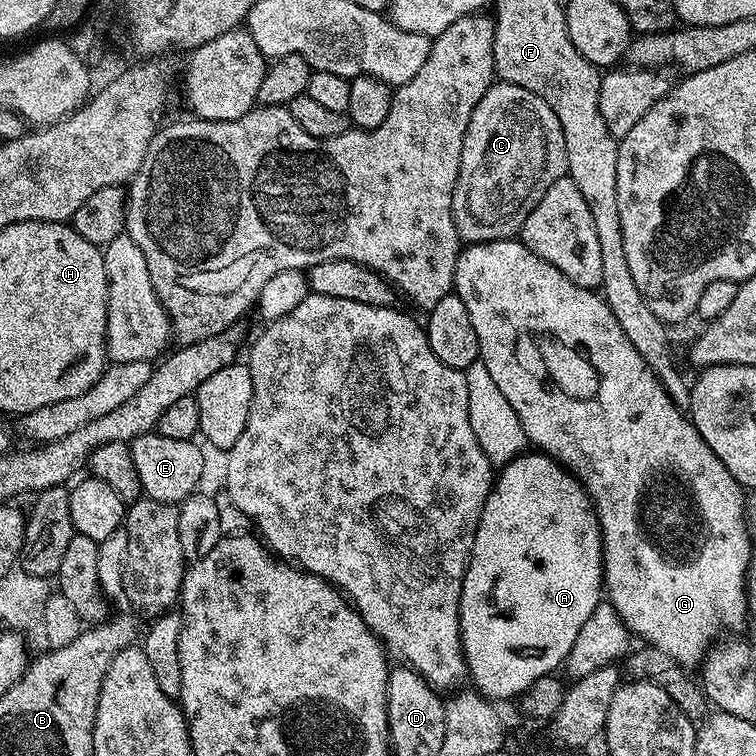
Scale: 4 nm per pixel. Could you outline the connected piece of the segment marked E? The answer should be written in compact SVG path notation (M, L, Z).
M159 431L147 432L134 438L130 447L134 458L134 468L138 470L141 493L158 502L170 502L179 506L186 497L197 491L201 487L200 479L204 476L204 452L196 443L195 439L166 438L161 436Z

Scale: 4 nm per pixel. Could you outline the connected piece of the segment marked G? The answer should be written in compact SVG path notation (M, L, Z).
M520 239L491 240L461 247L454 270L454 292L462 298L462 302L466 302L474 334L478 334L479 363L490 370L494 386L498 386L498 390L502 390L502 394L510 401L510 406L514 406L514 414L518 414L518 422L522 422L529 445L535 446L544 455L559 460L563 468L567 468L583 484L584 491L592 498L592 506L600 520L600 541L604 547L607 603L618 610L622 622L633 637L640 639L641 636L645 645L662 650L662 654L674 658L674 662L685 666L699 665L710 645L720 636L720 628L732 628L740 623L743 625L750 616L748 592L744 589L744 583L748 580L748 563L752 560L752 540L748 537L748 524L744 521L745 489L735 480L734 474L722 466L722 458L710 450L691 419L680 412L678 406L674 406L670 394L666 394L654 370L650 370L642 354L630 346L630 338L622 334L622 326L618 326L603 298L593 289L570 282L570 278L566 278L558 266L550 266L546 258L538 258L538 254L534 254L534 250L526 247Z

